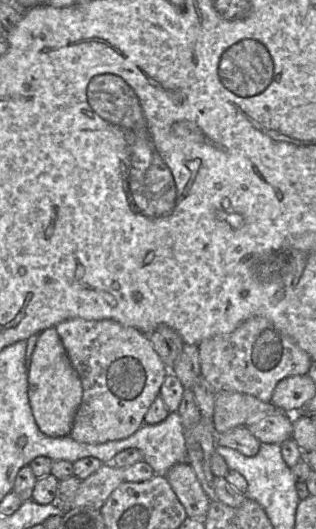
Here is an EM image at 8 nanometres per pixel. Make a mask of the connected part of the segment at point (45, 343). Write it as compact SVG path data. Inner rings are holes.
M54 327L39 334L28 370L28 398L35 422L43 434L49 437L70 434L82 401L82 383Z

